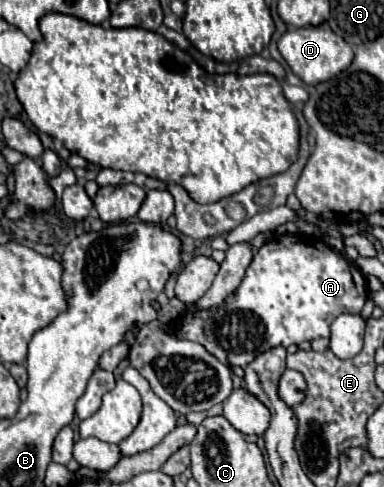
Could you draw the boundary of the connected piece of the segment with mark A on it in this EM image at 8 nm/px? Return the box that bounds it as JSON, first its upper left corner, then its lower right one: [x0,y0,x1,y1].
[172,234,368,368]

